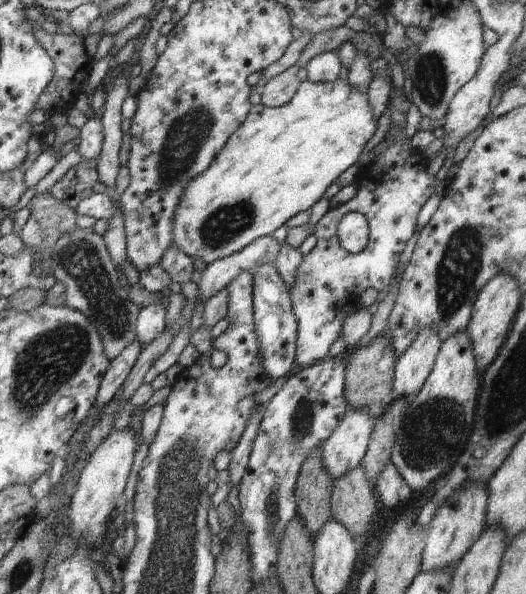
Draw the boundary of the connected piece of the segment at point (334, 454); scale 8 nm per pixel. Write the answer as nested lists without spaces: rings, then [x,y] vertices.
[[[347,408],[342,422],[321,447],[322,466],[334,481],[363,463],[375,422],[366,410]]]

